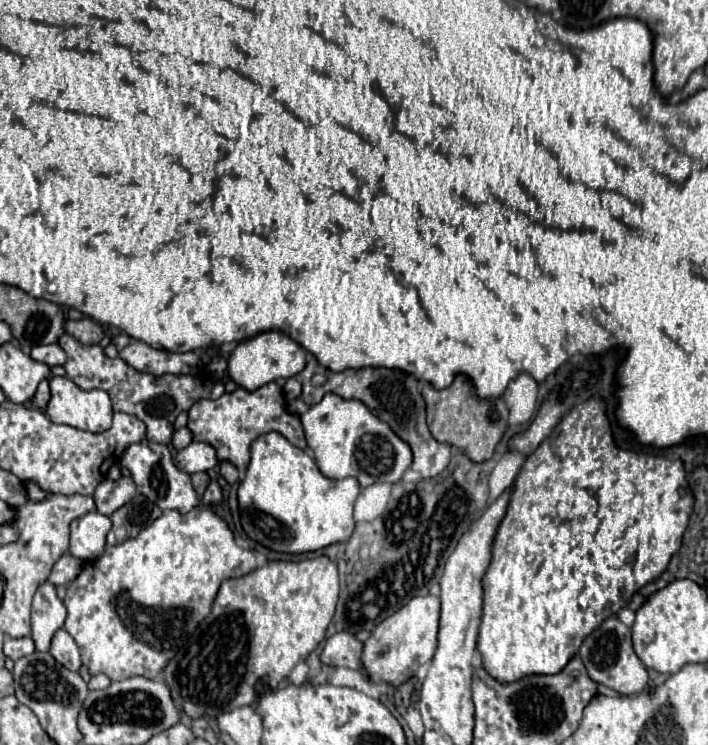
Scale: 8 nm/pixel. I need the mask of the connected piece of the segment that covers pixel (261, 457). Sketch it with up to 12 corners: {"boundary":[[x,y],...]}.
{"boundary":[[270,431],[238,487],[250,539],[318,551],[352,535],[356,479]]}

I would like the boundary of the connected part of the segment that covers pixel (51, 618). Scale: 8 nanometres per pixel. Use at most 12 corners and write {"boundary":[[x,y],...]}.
{"boundary":[[44,581],[32,601],[32,639],[48,651],[66,621],[56,587]]}

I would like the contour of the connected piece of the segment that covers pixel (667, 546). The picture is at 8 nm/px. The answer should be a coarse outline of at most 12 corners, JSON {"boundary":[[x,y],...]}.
{"boundary":[[606,401],[526,457],[482,579],[500,683],[558,673],[656,579],[684,463]]}

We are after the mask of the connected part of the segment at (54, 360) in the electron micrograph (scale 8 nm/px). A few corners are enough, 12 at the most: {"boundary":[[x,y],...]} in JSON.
{"boundary":[[58,343],[34,347],[32,359],[50,367],[66,363]]}

